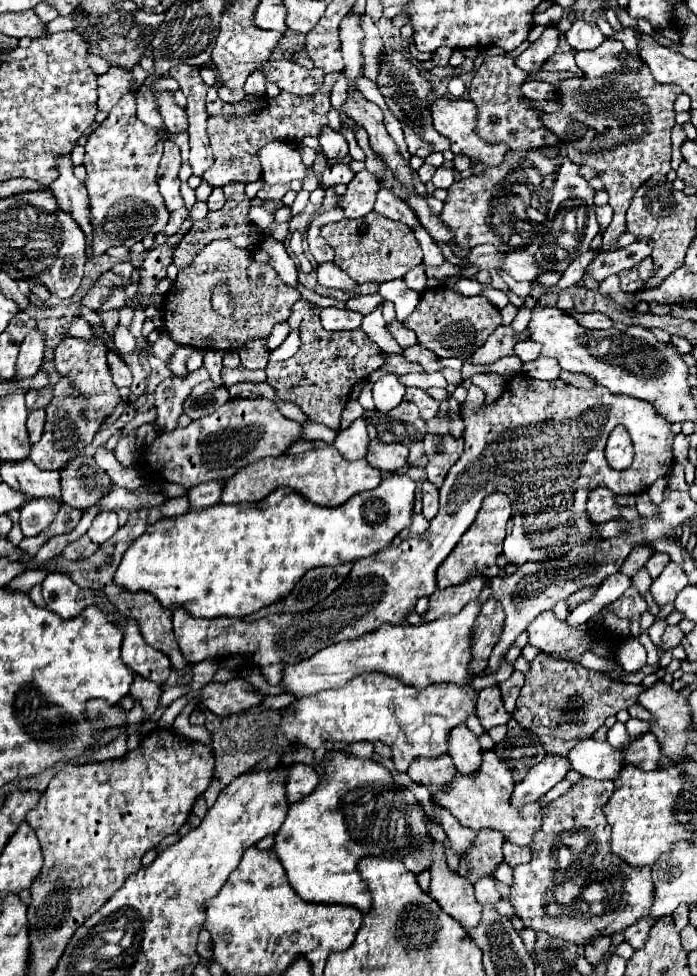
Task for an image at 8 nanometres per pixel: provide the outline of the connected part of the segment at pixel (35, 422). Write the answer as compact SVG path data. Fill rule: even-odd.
M38 408L38 410L32 410L28 414L28 434L30 434L30 442L36 444L44 432L44 424L46 424L46 410L44 408Z

